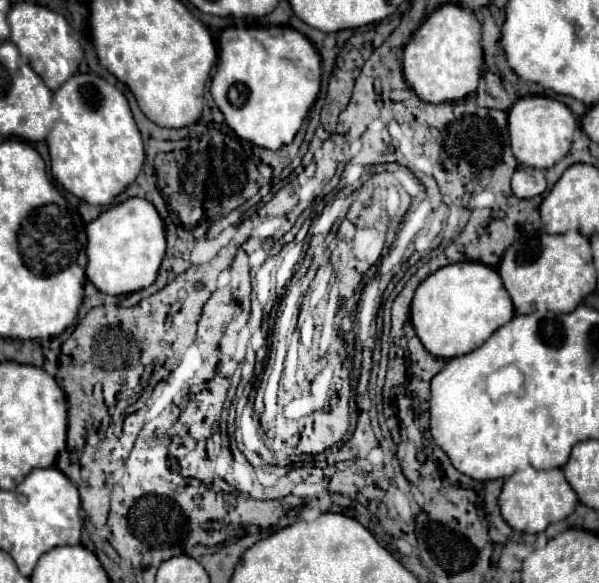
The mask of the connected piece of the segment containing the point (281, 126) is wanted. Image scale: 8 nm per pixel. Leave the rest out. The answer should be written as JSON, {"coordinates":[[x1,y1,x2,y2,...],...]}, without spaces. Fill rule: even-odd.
{"coordinates":[[289,26,269,28,227,28,219,40,219,64,211,80,211,96,225,116,227,126,251,144,267,150,279,150,289,144,301,128,311,104,315,102,321,86,321,58,313,44]]}

